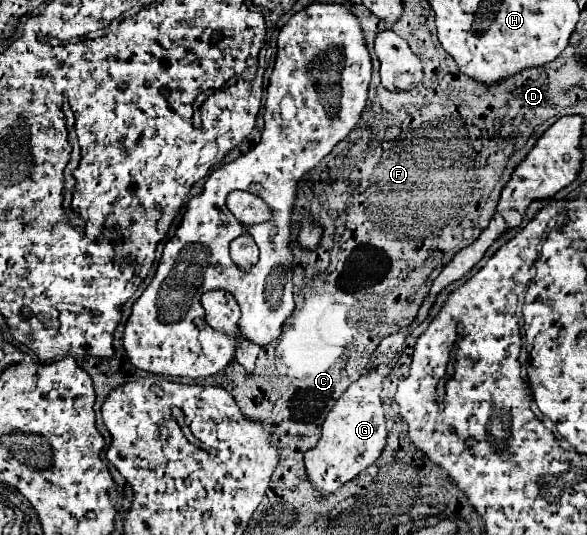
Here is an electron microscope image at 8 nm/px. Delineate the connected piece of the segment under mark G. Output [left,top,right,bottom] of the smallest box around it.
[304,364,390,496]

